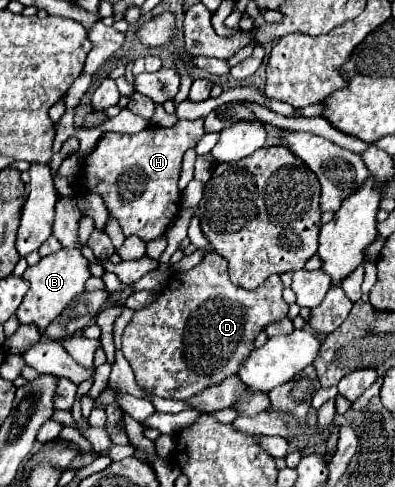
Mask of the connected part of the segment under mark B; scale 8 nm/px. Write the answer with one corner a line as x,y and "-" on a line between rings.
62,248
56,254
44,256
36,266
28,266
24,272
24,280
30,282
30,290
26,292
16,316
20,326
24,324
34,324
40,334
44,334
44,328
68,306
68,302
84,292
84,284
90,276
88,270
88,260
82,256
78,248

